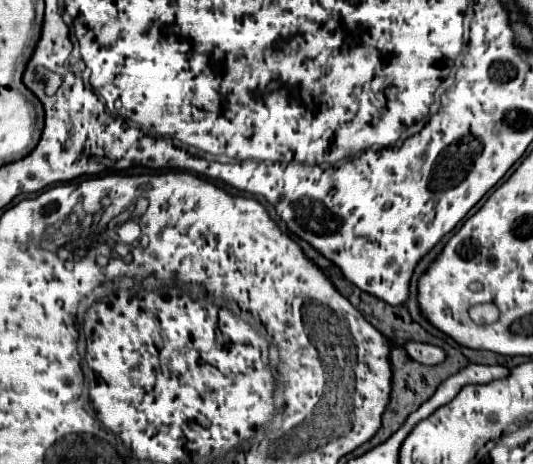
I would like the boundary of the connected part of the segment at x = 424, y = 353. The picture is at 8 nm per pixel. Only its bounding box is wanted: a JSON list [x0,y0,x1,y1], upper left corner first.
[405,341,447,363]

